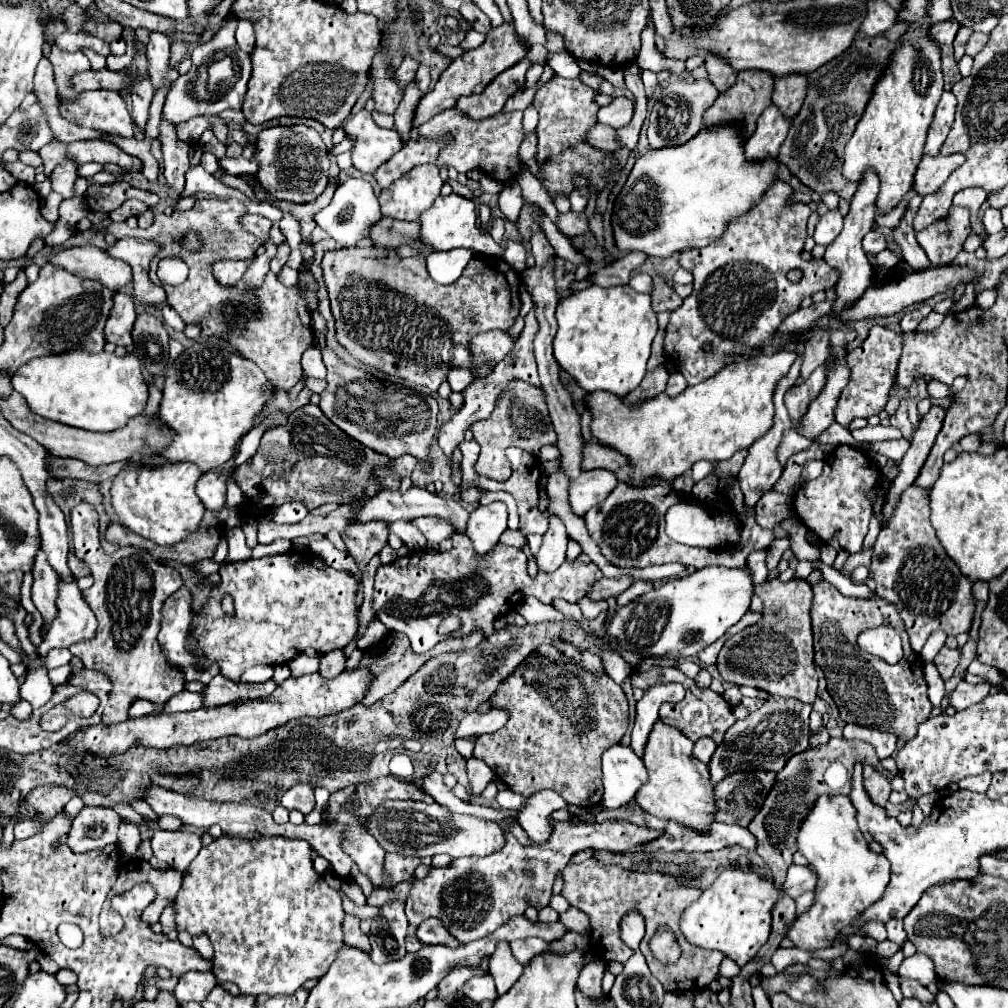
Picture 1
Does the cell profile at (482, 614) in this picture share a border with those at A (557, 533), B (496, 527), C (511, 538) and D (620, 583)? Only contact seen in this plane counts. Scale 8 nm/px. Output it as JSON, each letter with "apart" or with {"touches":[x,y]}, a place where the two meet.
{"A":{"touches":[554,569]},"B":{"touches":[474,547]},"C":{"touches":[510,545]},"D":{"touches":[593,584]}}

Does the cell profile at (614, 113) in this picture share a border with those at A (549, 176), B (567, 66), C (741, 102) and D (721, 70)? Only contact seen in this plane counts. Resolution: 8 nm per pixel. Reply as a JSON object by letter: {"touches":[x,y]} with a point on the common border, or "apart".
{"A":{"touches":[597,114]},"B":"apart","C":"apart","D":"apart"}

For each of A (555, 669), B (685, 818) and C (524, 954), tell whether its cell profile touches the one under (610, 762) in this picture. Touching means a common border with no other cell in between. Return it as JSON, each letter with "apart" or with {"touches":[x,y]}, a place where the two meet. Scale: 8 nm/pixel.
{"A":{"touches":[600,761]},"B":{"touches":[647,776]},"C":"apart"}

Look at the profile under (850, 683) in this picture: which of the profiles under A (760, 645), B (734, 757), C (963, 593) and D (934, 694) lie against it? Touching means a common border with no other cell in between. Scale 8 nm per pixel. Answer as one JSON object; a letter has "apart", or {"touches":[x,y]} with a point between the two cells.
{"A":{"touches":[811,624]},"B":"apart","C":{"touches":[908,636]},"D":{"touches":[927,685]}}

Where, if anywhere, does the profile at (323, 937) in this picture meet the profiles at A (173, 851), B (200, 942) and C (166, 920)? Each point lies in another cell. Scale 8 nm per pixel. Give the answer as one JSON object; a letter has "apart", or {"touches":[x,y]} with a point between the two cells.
{"A":{"touches":[193,859]},"B":{"touches":[209,941]},"C":{"touches":[173,915]}}

